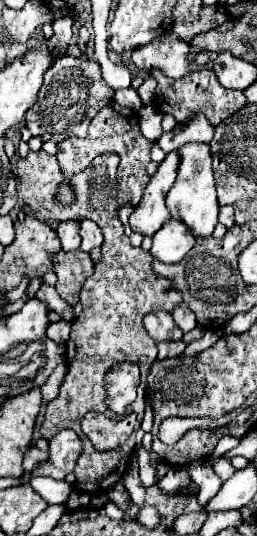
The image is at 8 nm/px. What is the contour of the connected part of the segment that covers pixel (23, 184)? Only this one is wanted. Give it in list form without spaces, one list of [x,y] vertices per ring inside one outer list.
[[[45,150],[29,152],[27,158],[17,162],[17,178],[17,194],[21,202],[33,212],[43,214],[47,218],[45,222],[61,222],[57,218],[59,206],[53,202],[55,190],[63,180],[57,158],[49,156]]]

